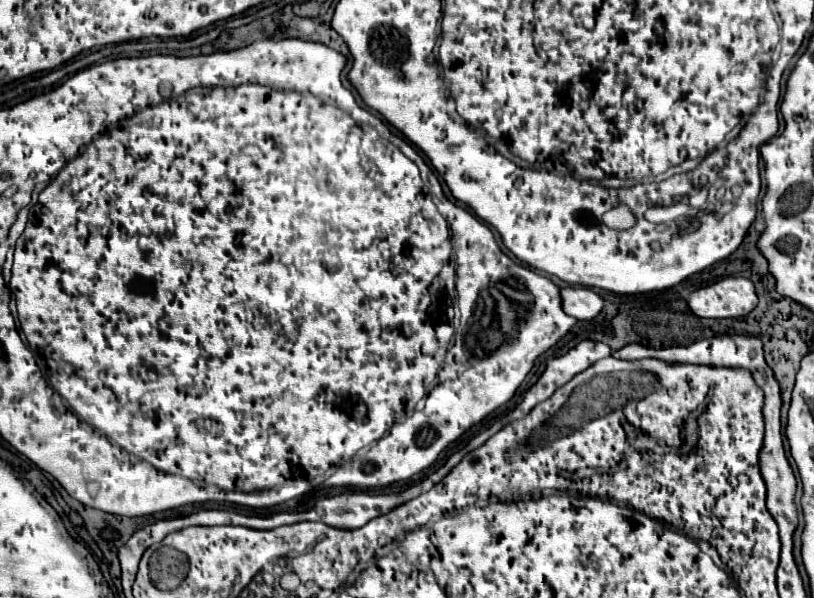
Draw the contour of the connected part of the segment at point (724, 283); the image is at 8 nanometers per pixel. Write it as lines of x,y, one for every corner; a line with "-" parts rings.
729,276
691,292
687,306
699,318
739,318
757,306
757,294
751,280

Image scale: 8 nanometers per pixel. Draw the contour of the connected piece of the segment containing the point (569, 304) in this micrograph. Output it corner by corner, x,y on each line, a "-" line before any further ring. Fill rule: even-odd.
561,288
561,306
565,314
577,320
591,320
595,318
601,308
603,300
589,288

